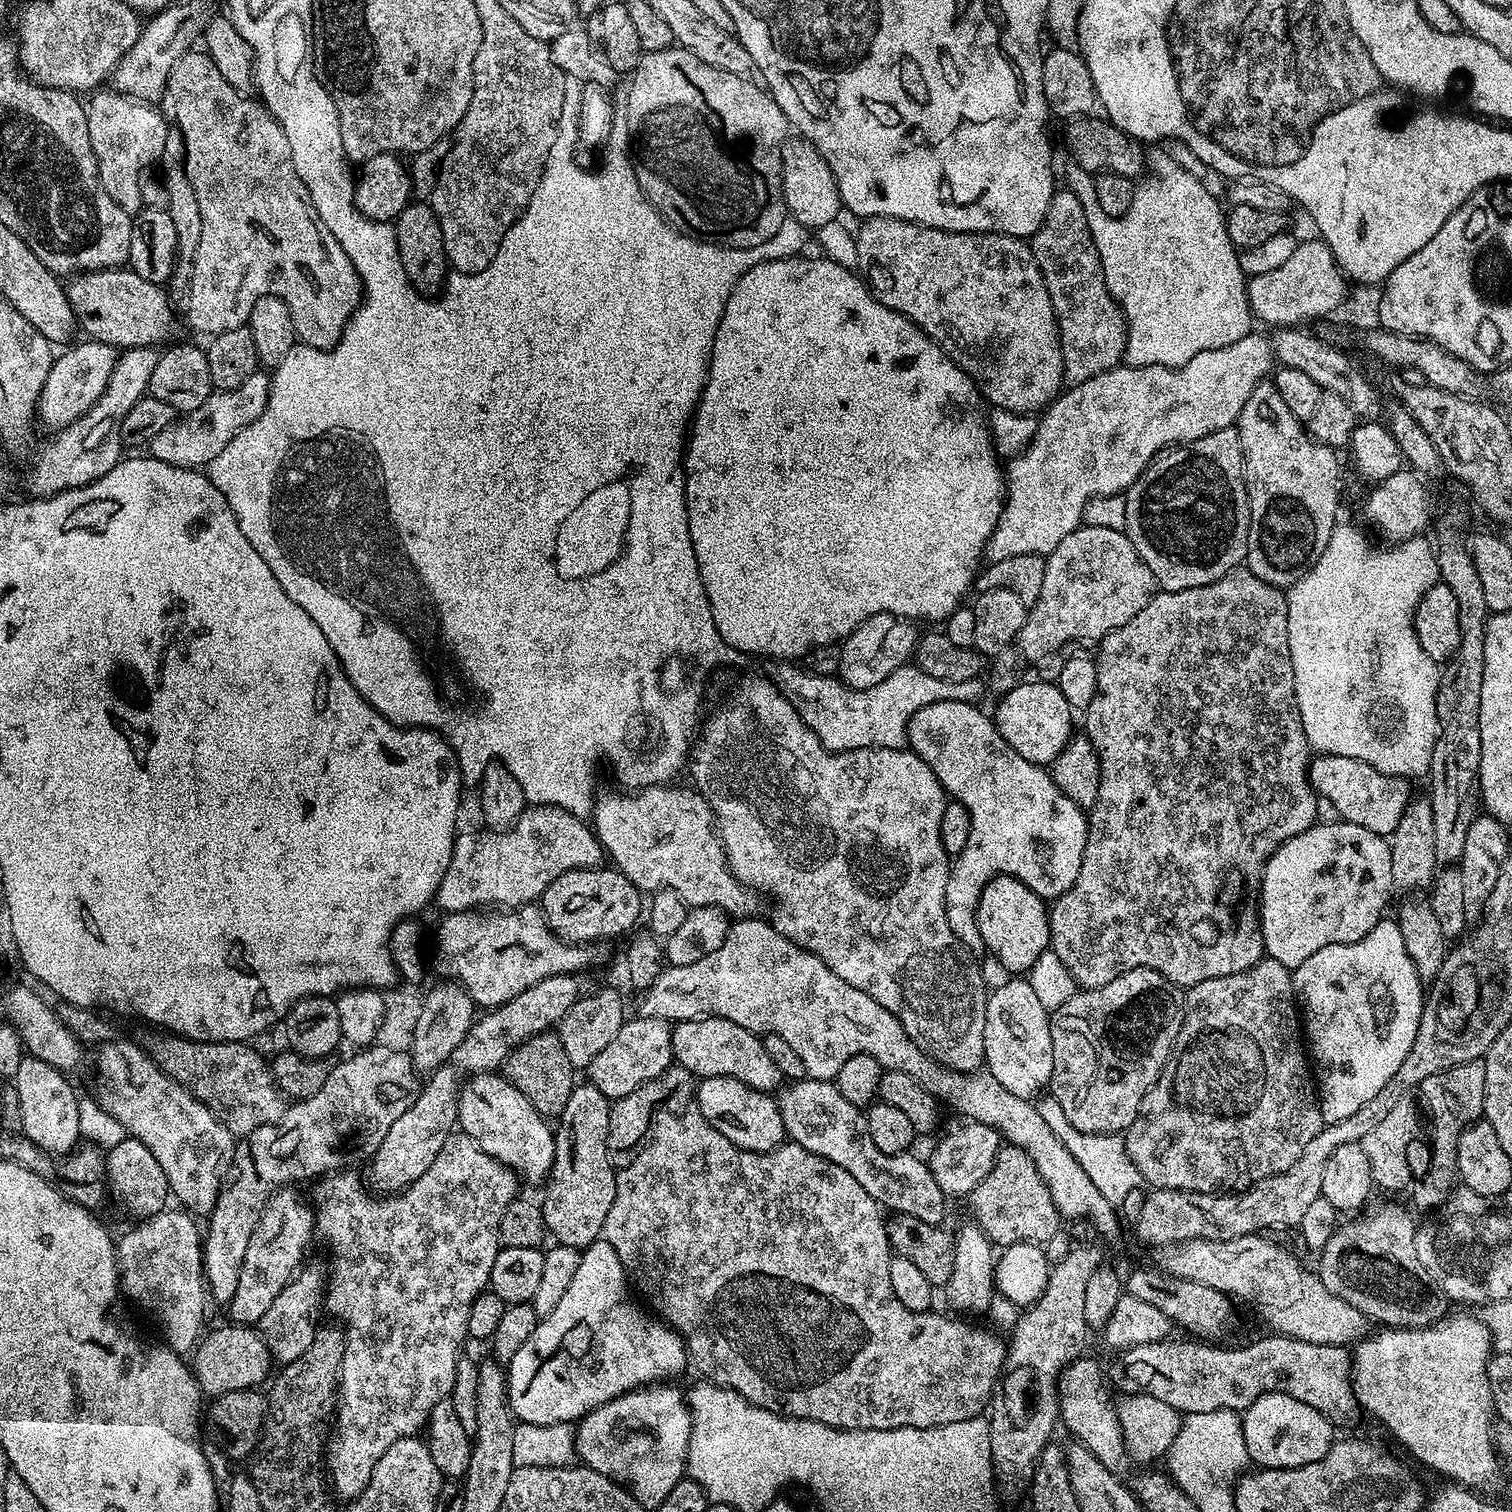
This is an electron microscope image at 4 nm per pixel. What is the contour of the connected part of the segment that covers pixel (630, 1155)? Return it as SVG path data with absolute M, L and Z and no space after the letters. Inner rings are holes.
M679 1066L667 1068L658 1078L654 1078L650 1082L642 1082L642 1086L638 1086L638 1090L626 1094L621 1100L612 1104L610 1126L608 1127L608 1157L612 1161L613 1168L617 1170L625 1168L630 1166L630 1162L634 1162L634 1158L638 1158L640 1149L644 1147L654 1127L654 1121L657 1119L656 1111L675 1092L677 1102L685 1103L684 1105L687 1105L694 1096L693 1075Z

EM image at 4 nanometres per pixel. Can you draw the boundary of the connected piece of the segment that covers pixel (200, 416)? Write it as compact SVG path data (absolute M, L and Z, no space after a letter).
M264 370L252 372L250 378L246 378L246 382L238 386L238 390L212 391L206 402L198 406L198 410L183 413L170 426L166 426L162 434L154 434L154 438L146 445L147 455L179 468L203 469L214 458L218 458L218 454L222 454L222 450L226 450L230 442L234 442L243 428L250 426L261 416L266 410L271 392L272 382L269 373Z

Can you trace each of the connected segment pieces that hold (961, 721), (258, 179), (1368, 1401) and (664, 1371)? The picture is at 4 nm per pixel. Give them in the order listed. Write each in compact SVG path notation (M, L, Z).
M943 700L918 710L912 715L908 723L907 747L920 756L922 762L926 762L926 766L930 766L930 770L934 770L934 774L944 788L945 793L951 799L957 800L962 806L966 806L966 810L970 814L970 838L966 838L966 846L962 850L962 854L951 861L948 881L946 882L946 906L944 909L946 910L946 918L950 921L957 919L956 896L979 898L986 885L998 875L1018 878L1026 886L1030 886L1030 890L1034 890L1039 896L1043 896L1045 901L1051 902L1055 900L1074 882L1076 873L1072 870L1080 867L1080 853L1086 835L1085 829L1082 827L1081 808L1070 798L1066 798L1066 794L1062 794L1062 790L1058 790L1058 786L1052 781L1051 771L1047 767L1031 764L1026 758L1022 758L1022 754L1018 754L1018 750L1011 748L1006 742L1006 738L1002 738L1002 734L996 728L995 719L989 713L987 716L982 709L976 707L980 706L975 703L958 702L957 700Z
M193 50L178 58L174 70L170 70L167 95L170 100L172 96L173 102L176 103L175 127L184 136L184 169L190 178L190 184L194 186L194 194L198 194L198 207L202 209L202 239L198 242L198 250L192 263L194 274L186 293L189 326L196 332L205 332L205 337L208 338L222 334L226 330L245 327L250 318L250 310L254 310L254 302L258 302L258 298L277 296L286 302L286 306L290 306L299 343L309 344L315 348L336 347L344 334L348 320L360 307L362 285L360 277L352 271L352 263L346 250L342 250L342 246L336 243L336 239L328 234L326 226L320 222L318 210L314 210L312 205L310 190L302 182L302 178L298 178L292 165L290 142L286 142L282 126L272 117L272 113L261 107L255 99L247 100L244 97L247 95L242 94L241 89L230 86L230 82L226 82L222 74L218 74L218 66L214 66L214 62L204 50Z
M1479 1315L1472 1316L1452 1316L1429 1324L1427 1328L1390 1328L1373 1331L1364 1337L1351 1349L1352 1354L1352 1389L1356 1394L1356 1401L1361 1409L1364 1408L1376 1420L1381 1420L1388 1427L1388 1432L1416 1459L1421 1460L1430 1468L1441 1472L1444 1478L1455 1482L1469 1490L1484 1490L1480 1488L1496 1488L1500 1484L1500 1470L1502 1471L1502 1461L1496 1451L1496 1441L1494 1439L1494 1409L1492 1407L1492 1395L1490 1394L1490 1378L1488 1377L1488 1362L1494 1355L1492 1347L1492 1335L1484 1321Z
M601 1238L581 1251L580 1265L565 1296L560 1299L558 1306L554 1306L550 1315L537 1323L534 1334L522 1342L522 1350L518 1350L518 1354L507 1361L508 1404L519 1423L554 1426L579 1422L598 1406L653 1382L671 1381L671 1376L689 1367L688 1348L680 1333L653 1318L643 1307L640 1309L632 1301L631 1295L630 1277L618 1254L614 1254L614 1246L610 1246L610 1242Z

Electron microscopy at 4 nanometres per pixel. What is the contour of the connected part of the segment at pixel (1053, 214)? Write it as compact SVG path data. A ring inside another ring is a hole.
M1053 191L1046 218L1030 238L1030 247L1056 311L1064 378L1069 385L1074 385L1108 372L1123 361L1128 321L1124 319L1124 309L1106 290L1098 250L1092 241L1082 202L1078 202L1072 191L1063 191Z

